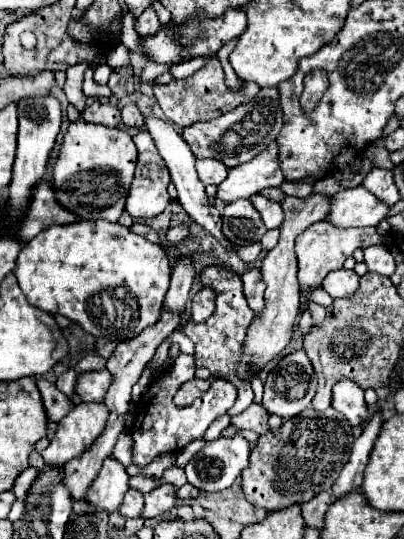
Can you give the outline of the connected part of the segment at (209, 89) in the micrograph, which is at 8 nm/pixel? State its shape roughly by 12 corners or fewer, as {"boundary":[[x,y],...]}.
{"boundary":[[212,57],[188,79],[154,85],[168,121],[188,127],[252,101],[258,85],[228,91]]}

